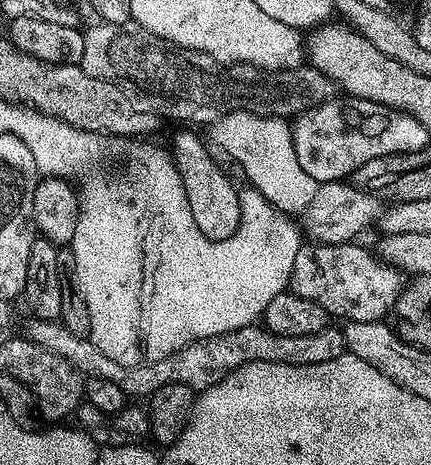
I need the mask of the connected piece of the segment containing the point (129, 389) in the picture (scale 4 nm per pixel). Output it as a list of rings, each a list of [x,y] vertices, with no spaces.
[[[34,316],[28,317],[28,319],[28,322],[23,326],[23,330],[21,330],[22,337],[28,338],[33,344],[37,344],[40,350],[45,350],[48,354],[65,360],[74,370],[79,371],[80,374],[87,378],[113,380],[113,384],[117,384],[117,388],[121,388],[121,392],[125,392],[128,399],[131,400],[135,400],[135,398],[150,399],[151,394],[157,392],[157,388],[165,388],[165,384],[185,384],[191,390],[202,392],[208,390],[213,384],[225,380],[225,376],[229,376],[231,370],[241,368],[250,362],[272,362],[273,364],[289,364],[290,366],[316,366],[317,364],[326,364],[329,360],[337,360],[342,354],[348,353],[347,342],[343,338],[342,329],[339,328],[336,328],[336,330],[328,328],[317,332],[313,336],[281,336],[277,332],[268,330],[262,324],[252,324],[245,328],[237,328],[233,332],[225,332],[221,336],[209,336],[208,338],[197,340],[193,344],[173,352],[171,356],[165,356],[165,360],[128,364],[117,360],[109,360],[109,356],[105,356],[105,352],[101,352],[101,348],[97,348],[97,344],[91,341],[90,337],[78,338],[75,335],[71,335],[69,330],[59,320],[50,322]]]

